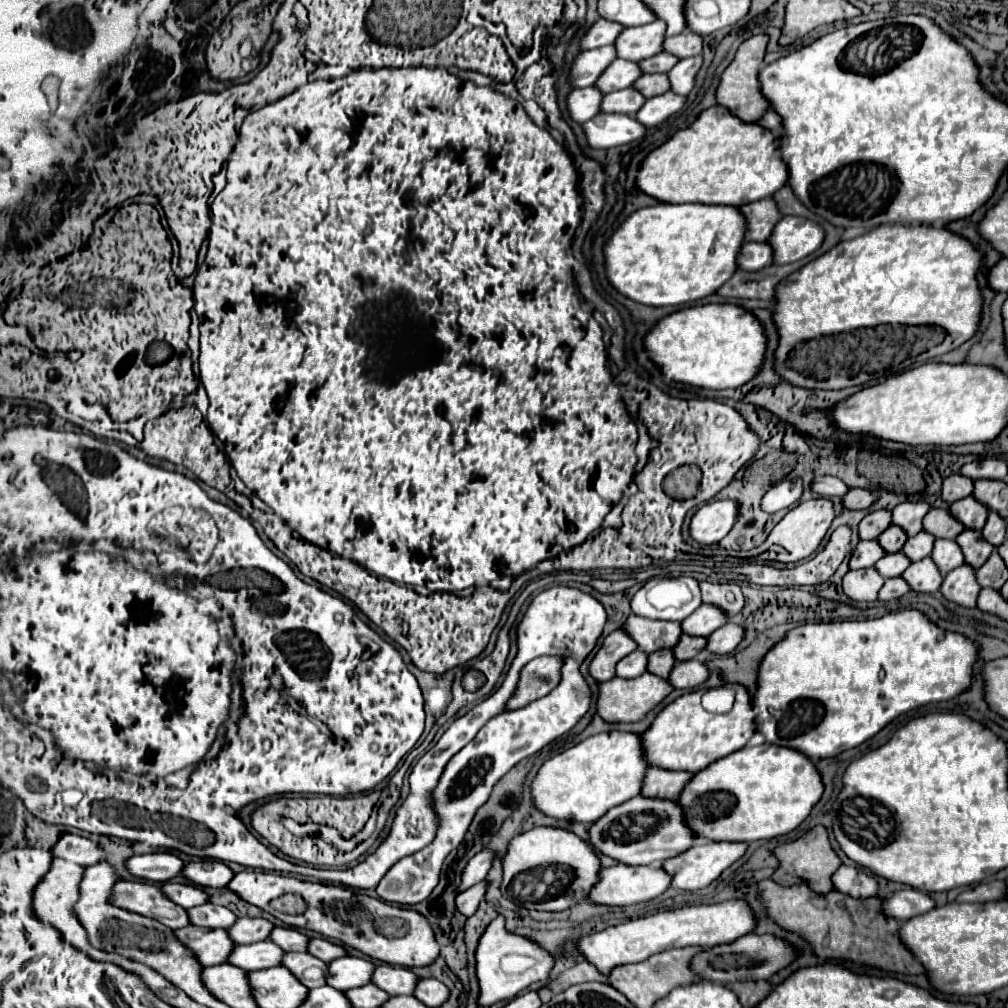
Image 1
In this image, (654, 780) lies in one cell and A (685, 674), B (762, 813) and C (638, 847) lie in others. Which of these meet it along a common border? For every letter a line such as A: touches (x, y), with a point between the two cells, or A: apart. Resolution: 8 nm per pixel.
A: apart
B: touches (683, 786)
C: touches (655, 797)

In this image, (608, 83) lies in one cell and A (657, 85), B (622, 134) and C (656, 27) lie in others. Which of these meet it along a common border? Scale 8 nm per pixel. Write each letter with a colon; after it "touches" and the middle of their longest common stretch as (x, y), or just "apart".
A: touches (635, 79)
B: apart
C: touches (626, 60)

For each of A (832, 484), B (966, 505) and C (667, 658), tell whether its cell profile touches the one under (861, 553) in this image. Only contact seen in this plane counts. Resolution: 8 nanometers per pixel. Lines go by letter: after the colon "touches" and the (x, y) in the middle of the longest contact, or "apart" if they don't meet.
A: apart
B: apart
C: apart

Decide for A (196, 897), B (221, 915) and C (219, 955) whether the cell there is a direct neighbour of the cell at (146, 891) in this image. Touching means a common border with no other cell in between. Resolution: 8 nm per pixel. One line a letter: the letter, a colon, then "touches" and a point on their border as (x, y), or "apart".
A: touches (169, 899)
B: touches (187, 917)
C: touches (180, 927)

